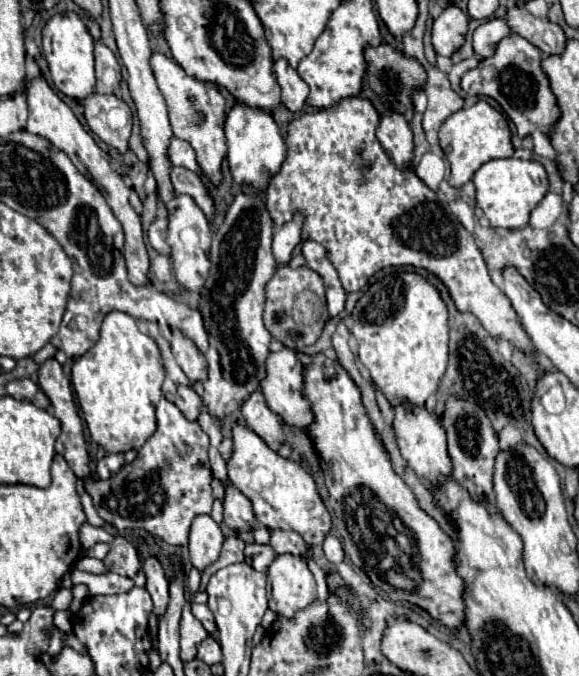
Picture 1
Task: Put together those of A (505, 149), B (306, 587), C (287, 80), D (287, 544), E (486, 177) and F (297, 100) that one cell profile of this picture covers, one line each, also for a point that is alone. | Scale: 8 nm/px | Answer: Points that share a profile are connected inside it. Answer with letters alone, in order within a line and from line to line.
A
B
C F
D
E

